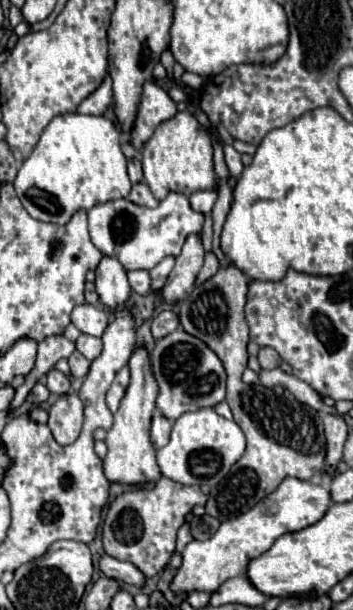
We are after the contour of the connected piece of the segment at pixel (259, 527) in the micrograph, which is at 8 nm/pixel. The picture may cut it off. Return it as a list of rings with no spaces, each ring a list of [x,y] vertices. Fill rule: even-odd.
[[[286,477],[276,487],[276,491],[272,491],[262,501],[258,501],[248,513],[242,513],[234,519],[224,521],[210,539],[190,541],[182,553],[184,561],[172,581],[172,589],[184,591],[184,593],[190,593],[190,591],[212,593],[226,579],[242,577],[246,573],[248,563],[254,557],[268,551],[280,535],[314,525],[324,517],[330,503],[332,503],[330,491],[324,489],[322,485],[316,485],[312,481],[302,481],[296,477]]]

